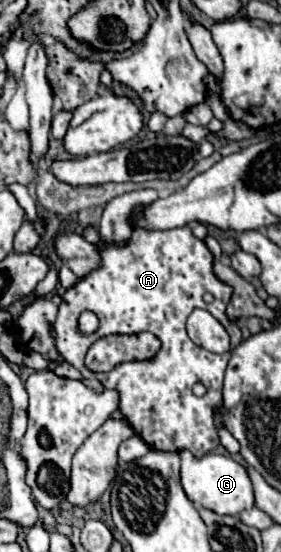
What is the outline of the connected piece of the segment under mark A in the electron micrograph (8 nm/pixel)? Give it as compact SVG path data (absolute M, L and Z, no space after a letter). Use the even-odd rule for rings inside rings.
M136 206L130 212L130 240L122 246L98 244L100 266L62 296L54 322L58 334L56 348L60 356L82 374L82 378L98 378L106 388L118 392L124 422L130 424L152 450L190 450L200 458L220 446L214 414L222 410L222 380L230 352L214 354L194 344L186 334L186 318L196 308L208 310L228 330L232 348L242 342L242 330L238 320L226 316L232 288L214 274L214 256L206 242L196 238L190 226L172 230L138 226L138 216L144 208L146 206ZM204 292L214 296L212 304L204 304ZM84 310L92 310L100 318L100 328L90 336L78 332L78 316ZM144 330L152 332L162 342L154 358L122 362L104 374L90 372L84 366L84 356L96 340L110 334L138 334ZM198 382L206 386L206 394L200 398L192 392L192 386Z

